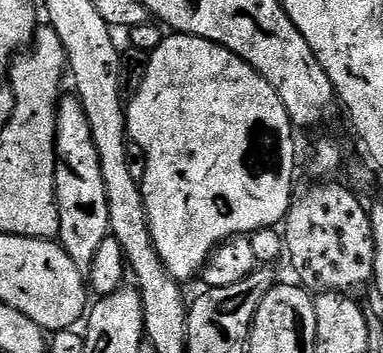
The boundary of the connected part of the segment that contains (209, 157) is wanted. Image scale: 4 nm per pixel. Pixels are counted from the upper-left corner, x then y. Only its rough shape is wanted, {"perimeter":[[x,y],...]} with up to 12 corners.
{"perimeter":[[173,33],[128,100],[169,276],[276,228],[295,128],[231,49]]}

